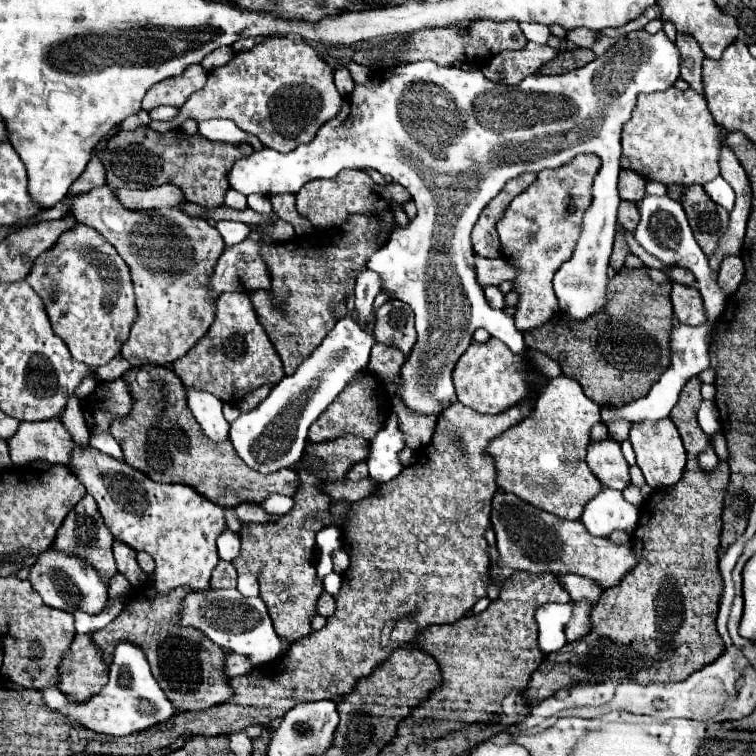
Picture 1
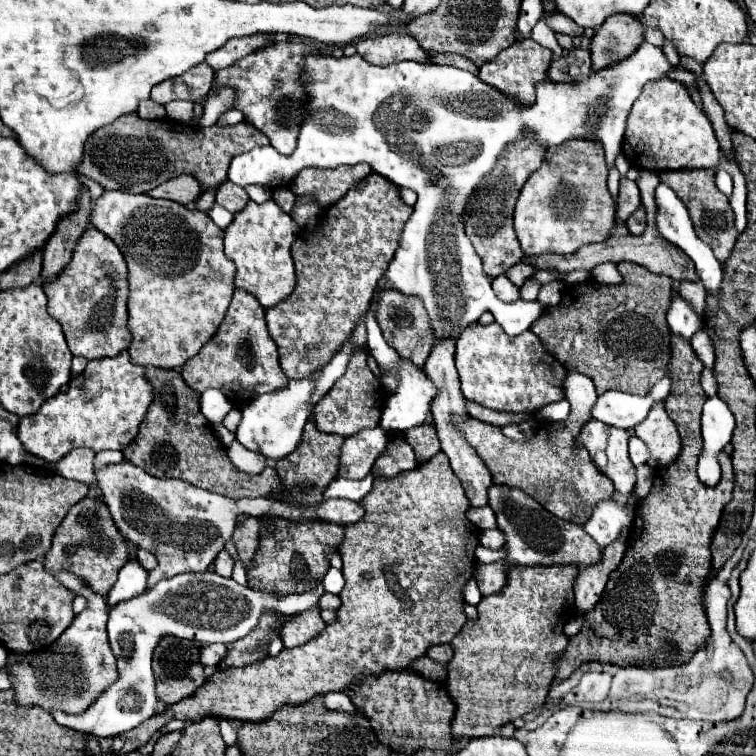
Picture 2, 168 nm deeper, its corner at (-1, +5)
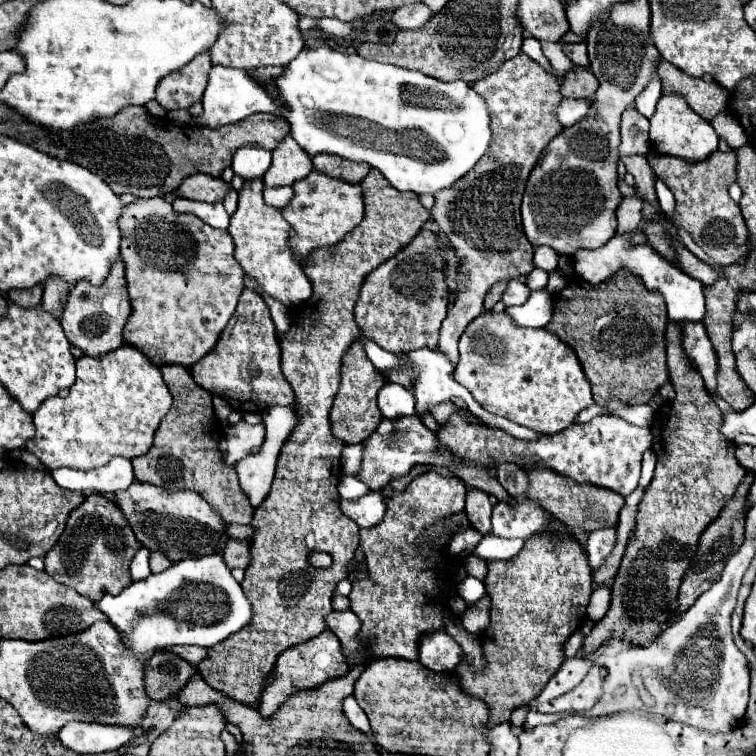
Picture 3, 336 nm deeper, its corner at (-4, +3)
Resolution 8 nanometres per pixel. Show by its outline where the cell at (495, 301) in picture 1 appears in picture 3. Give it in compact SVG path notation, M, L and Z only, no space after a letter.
M511 279L507 283L507 289L503 293L503 303L509 307L509 305L523 305L529 297L529 289L525 283L521 283L519 279Z

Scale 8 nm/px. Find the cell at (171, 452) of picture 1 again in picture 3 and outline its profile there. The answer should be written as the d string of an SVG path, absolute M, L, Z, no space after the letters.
M163 365L161 375L173 395L173 405L169 413L159 423L155 431L155 439L151 449L143 457L133 457L133 469L137 481L153 483L159 487L167 487L171 491L191 489L197 491L203 499L215 507L223 521L229 523L251 523L253 507L247 501L247 495L241 491L237 473L223 461L223 453L219 453L219 437L221 429L213 421L213 395L201 389L193 379L189 369L183 365Z

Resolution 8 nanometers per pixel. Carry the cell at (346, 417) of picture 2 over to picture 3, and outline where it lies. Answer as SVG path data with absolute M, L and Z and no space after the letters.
M355 341L349 351L343 355L343 367L341 367L341 385L339 393L335 395L329 421L331 431L337 439L343 443L361 443L365 441L381 423L381 411L377 407L377 393L385 385L385 377L367 361L367 353L363 349L363 343Z

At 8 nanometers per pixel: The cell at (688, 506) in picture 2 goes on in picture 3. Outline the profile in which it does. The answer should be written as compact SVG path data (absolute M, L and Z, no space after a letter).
M673 321L667 325L667 367L669 377L675 387L675 399L665 405L657 413L657 421L651 427L653 433L653 445L651 449L657 455L657 467L653 481L649 483L643 501L639 503L637 513L637 527L633 537L629 539L627 551L623 555L621 567L617 571L617 577L611 587L611 607L603 619L595 623L591 633L583 641L583 657L597 651L603 643L611 639L623 639L635 647L639 645L651 645L661 635L661 627L667 625L671 619L677 617L679 607L679 587L683 581L685 571L689 569L695 551L699 547L699 537L711 525L725 503L733 497L737 485L741 483L745 475L745 467L739 465L735 459L735 445L721 437L719 423L721 423L721 411L715 405L713 397L703 385L703 379L697 369L693 369L685 349L681 349L681 327Z

